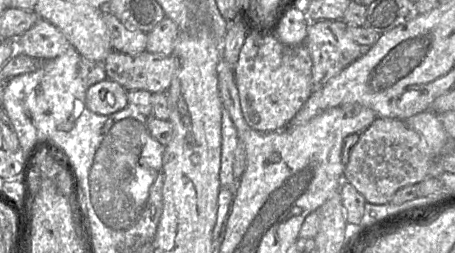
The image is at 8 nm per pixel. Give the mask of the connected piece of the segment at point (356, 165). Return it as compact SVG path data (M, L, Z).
M377 117L350 150L343 182L353 185L367 203L384 205L399 189L418 184L429 175L438 175L438 171L427 158L420 135L405 120Z

